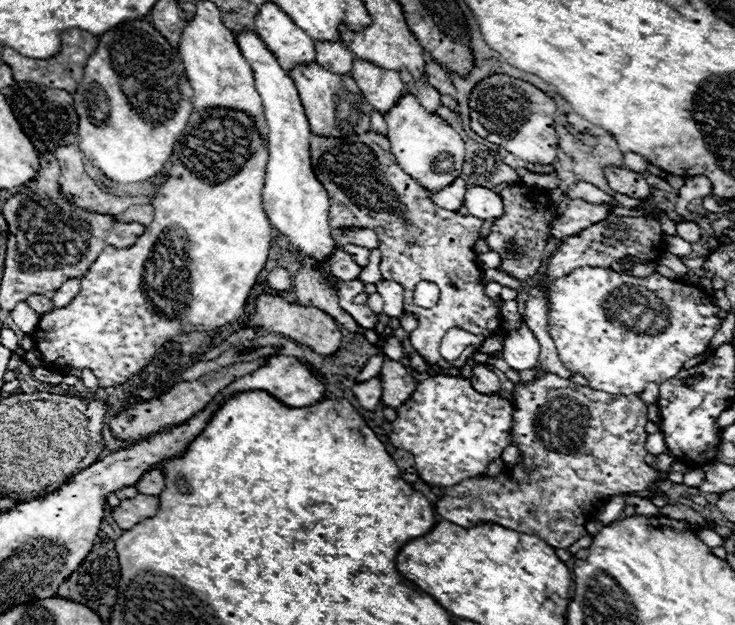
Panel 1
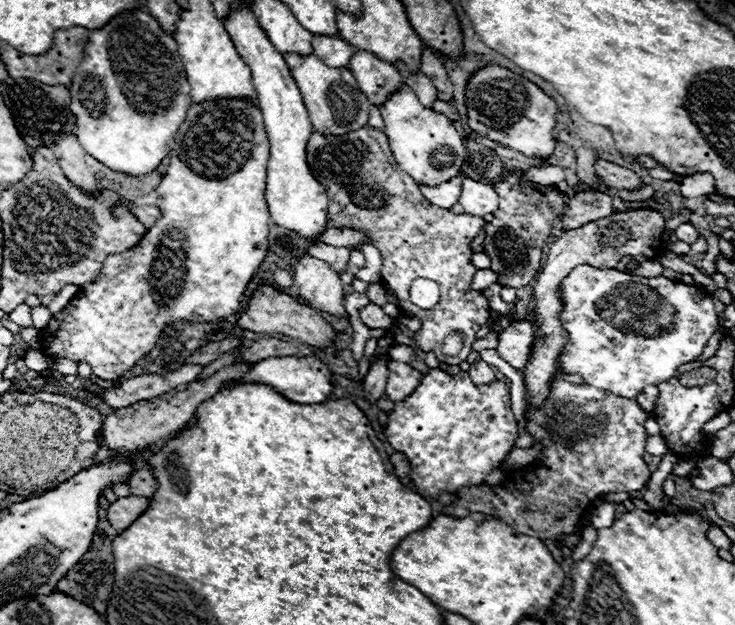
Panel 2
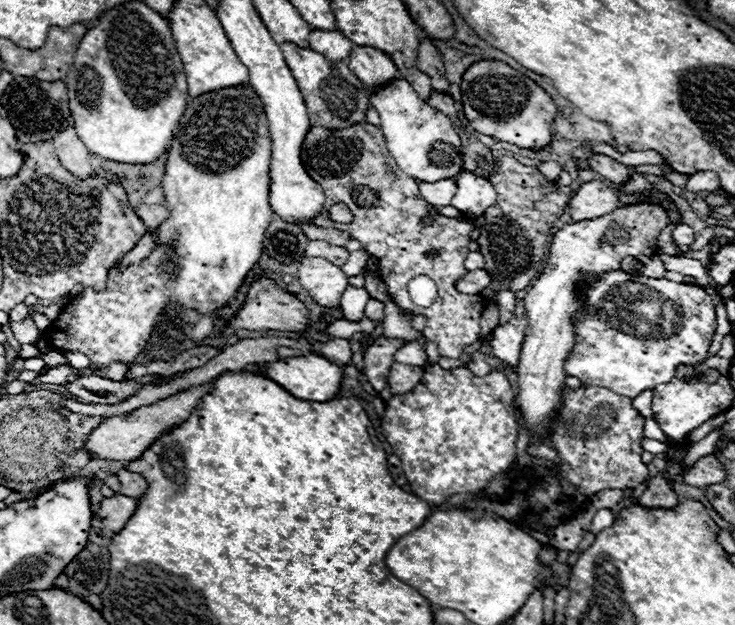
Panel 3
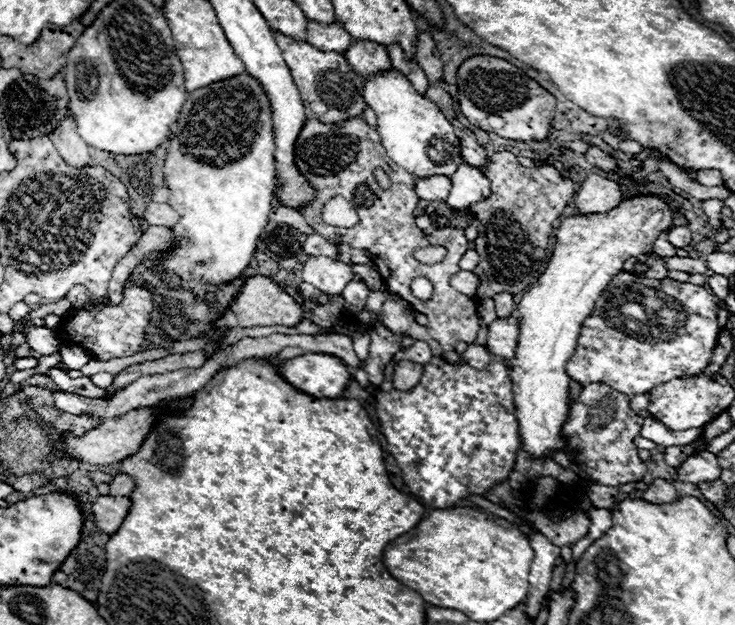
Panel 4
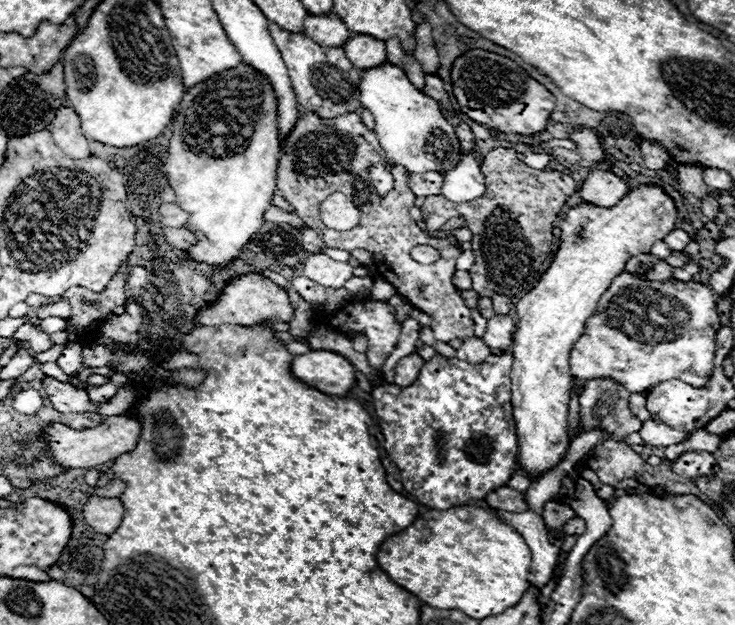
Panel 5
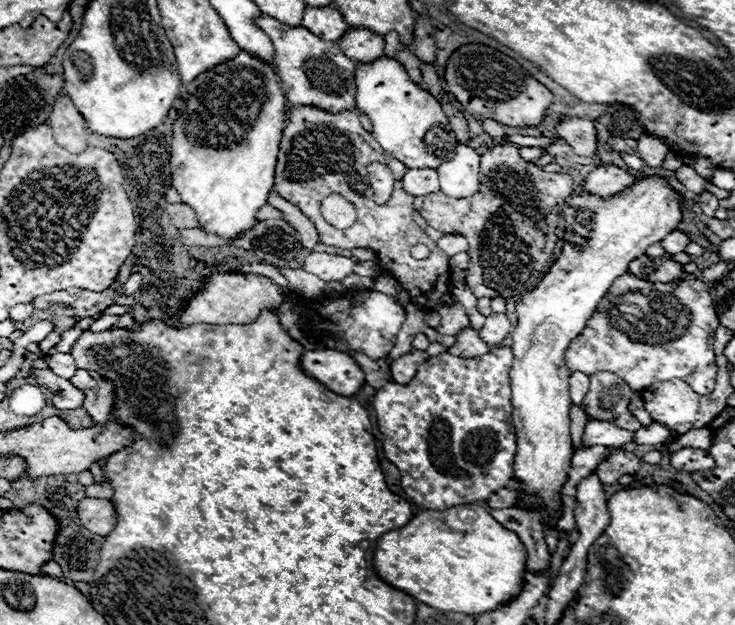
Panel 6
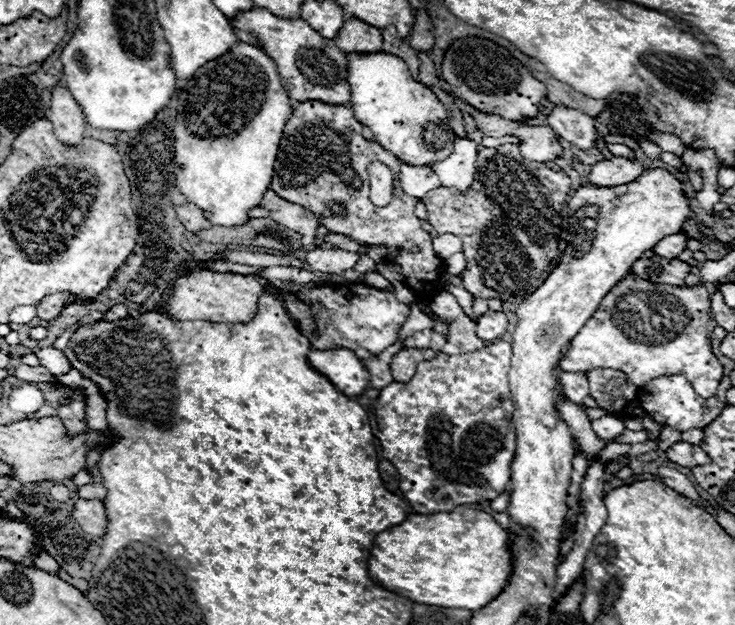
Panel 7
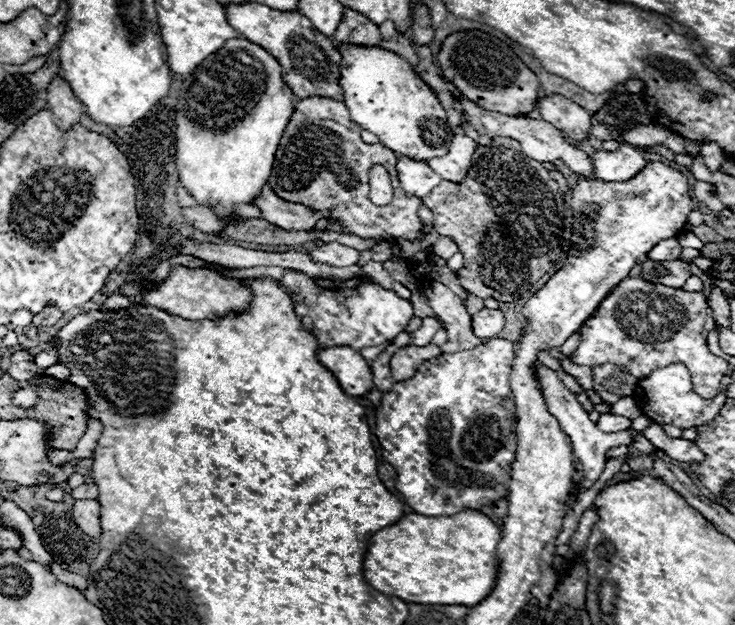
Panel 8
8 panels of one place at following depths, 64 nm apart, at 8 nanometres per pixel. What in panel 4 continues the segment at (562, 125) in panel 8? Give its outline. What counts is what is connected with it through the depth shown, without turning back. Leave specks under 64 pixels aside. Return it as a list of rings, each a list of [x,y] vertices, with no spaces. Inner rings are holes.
[[[588,144],[590,148],[588,148],[588,152],[584,154],[584,158],[592,164],[592,166],[596,166],[596,168],[600,168],[600,170],[604,170],[604,172],[618,172],[618,166],[614,164],[614,160],[606,154],[606,152],[602,152],[598,146],[594,146],[594,144]]]

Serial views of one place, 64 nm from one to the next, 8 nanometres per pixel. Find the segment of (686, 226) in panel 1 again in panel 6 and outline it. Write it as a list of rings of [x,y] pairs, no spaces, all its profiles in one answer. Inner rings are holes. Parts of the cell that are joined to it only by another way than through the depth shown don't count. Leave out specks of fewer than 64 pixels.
[[[674,230],[674,234],[668,234],[660,244],[662,244],[662,248],[664,248],[664,252],[666,252],[668,256],[674,256],[674,254],[678,254],[678,252],[684,252],[684,248],[686,248],[688,242],[690,242],[690,240],[688,240],[688,236],[686,236],[684,232]]]

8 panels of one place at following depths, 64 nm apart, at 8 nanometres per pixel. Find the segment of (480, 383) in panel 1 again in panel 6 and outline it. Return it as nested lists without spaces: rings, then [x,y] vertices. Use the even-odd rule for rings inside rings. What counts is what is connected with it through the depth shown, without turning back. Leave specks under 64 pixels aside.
[[[472,326],[462,328],[454,338],[456,338],[456,342],[446,348],[446,352],[450,352],[452,356],[474,358],[474,356],[486,354],[486,350],[488,350],[488,344],[482,342],[482,338],[478,336],[478,332]]]

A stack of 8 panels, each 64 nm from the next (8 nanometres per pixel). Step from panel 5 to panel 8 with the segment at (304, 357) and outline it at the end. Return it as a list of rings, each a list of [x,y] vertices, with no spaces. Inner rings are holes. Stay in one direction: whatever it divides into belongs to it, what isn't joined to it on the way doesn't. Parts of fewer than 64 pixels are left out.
[[[348,346],[324,348],[318,352],[318,360],[336,374],[342,390],[348,396],[364,396],[374,388],[374,378],[370,364],[362,358],[360,352]]]

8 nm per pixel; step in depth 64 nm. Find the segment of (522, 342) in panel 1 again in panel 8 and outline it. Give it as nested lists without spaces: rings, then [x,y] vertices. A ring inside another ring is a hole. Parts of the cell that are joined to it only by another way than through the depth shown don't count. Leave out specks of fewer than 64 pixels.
[[[484,308],[480,312],[476,312],[472,316],[472,330],[474,334],[478,334],[478,338],[494,338],[506,324],[506,318],[500,310],[490,310],[490,308]]]

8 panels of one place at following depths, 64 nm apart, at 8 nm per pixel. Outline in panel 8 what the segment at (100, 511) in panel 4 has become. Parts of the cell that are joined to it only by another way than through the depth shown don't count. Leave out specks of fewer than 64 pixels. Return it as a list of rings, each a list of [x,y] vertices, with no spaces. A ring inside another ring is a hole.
[[[76,500],[72,508],[72,518],[84,534],[92,538],[100,536],[100,504],[96,500]]]

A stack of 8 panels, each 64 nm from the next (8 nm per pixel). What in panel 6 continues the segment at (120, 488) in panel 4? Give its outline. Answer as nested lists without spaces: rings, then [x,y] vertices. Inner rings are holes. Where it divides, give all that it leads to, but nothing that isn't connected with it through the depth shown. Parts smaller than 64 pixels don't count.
[[[100,482],[100,484],[92,484],[84,490],[84,496],[96,496],[96,498],[110,498],[112,496],[112,486],[108,482]]]

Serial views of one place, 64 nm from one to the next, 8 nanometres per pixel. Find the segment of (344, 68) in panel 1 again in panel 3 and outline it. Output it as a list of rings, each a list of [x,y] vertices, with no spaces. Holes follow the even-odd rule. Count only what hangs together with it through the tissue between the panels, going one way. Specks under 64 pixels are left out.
[[[338,28],[336,30],[310,30],[308,44],[316,52],[326,54],[330,60],[342,60],[354,48],[354,44]]]

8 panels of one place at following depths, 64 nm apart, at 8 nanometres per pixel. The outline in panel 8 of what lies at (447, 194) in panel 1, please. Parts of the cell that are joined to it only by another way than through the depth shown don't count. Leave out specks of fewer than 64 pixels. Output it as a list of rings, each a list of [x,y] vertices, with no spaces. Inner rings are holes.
[[[408,156],[398,158],[396,170],[398,170],[402,188],[408,194],[414,194],[418,198],[424,198],[432,188],[436,188],[442,182],[442,178],[438,174],[434,174],[434,170],[430,170],[430,166],[426,162],[412,160]]]

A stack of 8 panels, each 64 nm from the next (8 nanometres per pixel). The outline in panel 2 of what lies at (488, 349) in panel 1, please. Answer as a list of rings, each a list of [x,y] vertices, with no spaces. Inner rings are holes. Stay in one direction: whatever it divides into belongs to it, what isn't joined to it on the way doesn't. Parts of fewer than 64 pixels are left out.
[[[490,332],[484,338],[477,339],[473,343],[472,349],[474,351],[480,352],[484,349],[496,349],[496,346],[498,346],[498,334]]]

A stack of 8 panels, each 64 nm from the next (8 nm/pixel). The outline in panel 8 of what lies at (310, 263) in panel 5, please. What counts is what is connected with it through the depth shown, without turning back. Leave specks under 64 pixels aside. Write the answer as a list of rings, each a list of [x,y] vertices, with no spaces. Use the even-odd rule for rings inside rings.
[[[326,242],[324,246],[314,248],[310,252],[310,256],[316,262],[326,262],[330,266],[352,266],[352,264],[358,262],[360,252],[354,250],[354,248],[350,248],[350,246],[338,244],[338,242]]]

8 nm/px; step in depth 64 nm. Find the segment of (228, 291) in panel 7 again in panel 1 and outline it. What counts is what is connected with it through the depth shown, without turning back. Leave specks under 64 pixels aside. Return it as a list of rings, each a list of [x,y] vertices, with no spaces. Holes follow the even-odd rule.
[[[262,292],[256,298],[254,314],[246,318],[246,326],[254,326],[258,330],[266,330],[266,332],[274,332],[274,334],[284,334],[284,336],[292,338],[298,344],[306,344],[310,350],[314,350],[322,356],[334,354],[340,346],[340,340],[342,340],[342,334],[340,334],[338,326],[322,310],[292,304],[292,302],[284,300],[282,296],[272,296],[272,294],[266,294],[266,292]]]

